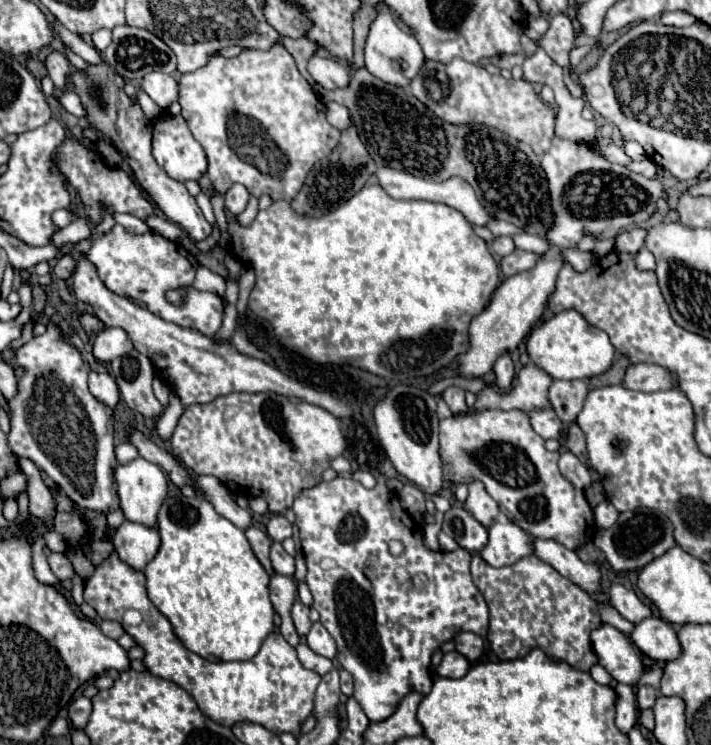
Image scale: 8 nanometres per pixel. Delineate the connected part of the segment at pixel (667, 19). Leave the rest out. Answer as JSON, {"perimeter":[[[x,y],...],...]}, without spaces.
{"perimeter":[[[665,12],[659,22],[667,24],[667,26],[683,28],[683,26],[691,26],[695,22],[695,18],[691,14],[687,14],[687,12]]]}

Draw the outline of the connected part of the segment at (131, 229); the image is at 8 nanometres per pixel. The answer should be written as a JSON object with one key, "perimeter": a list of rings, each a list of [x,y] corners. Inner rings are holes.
{"perimeter":[[[119,214],[119,216],[113,216],[117,224],[121,224],[129,234],[145,234],[149,232],[149,226],[137,218],[137,216],[131,216],[131,214]]]}

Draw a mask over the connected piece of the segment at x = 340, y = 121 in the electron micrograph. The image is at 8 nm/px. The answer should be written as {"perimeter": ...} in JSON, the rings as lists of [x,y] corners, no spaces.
{"perimeter":[[[329,102],[327,104],[327,120],[337,130],[351,128],[351,114],[349,114],[349,110],[345,106],[337,104],[337,102]]]}

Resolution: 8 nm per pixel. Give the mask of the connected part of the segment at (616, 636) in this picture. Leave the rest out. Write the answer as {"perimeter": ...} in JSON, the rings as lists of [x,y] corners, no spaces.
{"perimeter":[[[601,624],[591,632],[591,644],[599,664],[621,684],[635,686],[643,674],[643,662],[623,632]]]}

